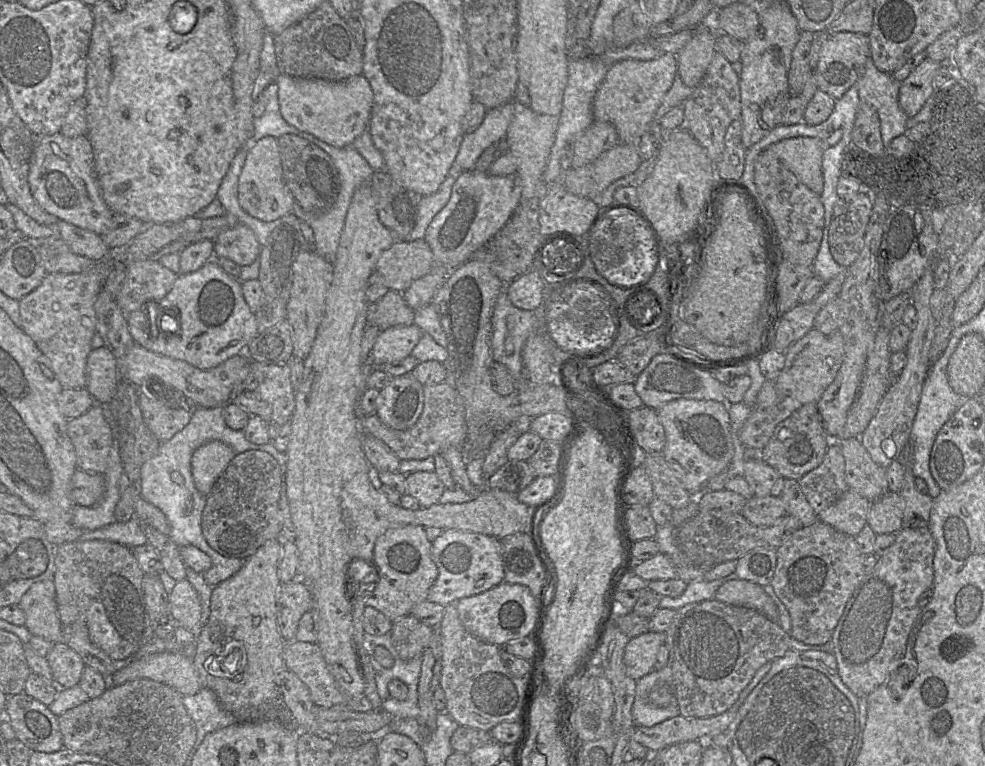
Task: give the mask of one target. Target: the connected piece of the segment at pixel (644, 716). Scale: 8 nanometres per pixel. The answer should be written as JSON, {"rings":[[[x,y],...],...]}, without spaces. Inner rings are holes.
{"rings":[[[670,662],[662,670],[653,670],[648,675],[637,680],[636,695],[632,707],[634,724],[642,727],[653,727],[668,719],[678,716],[678,704],[667,707],[656,707],[649,701],[649,693],[656,684],[669,684],[672,682],[672,669]]]}

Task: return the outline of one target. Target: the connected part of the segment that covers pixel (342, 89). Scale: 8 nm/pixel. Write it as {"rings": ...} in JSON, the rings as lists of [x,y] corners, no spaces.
{"rings":[[[280,73],[276,79],[278,101],[284,120],[300,131],[334,147],[352,145],[370,122],[373,91],[363,74],[342,81],[302,78]]]}

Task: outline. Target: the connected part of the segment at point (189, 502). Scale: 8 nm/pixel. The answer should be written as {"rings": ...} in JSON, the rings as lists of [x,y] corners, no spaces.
{"rings":[[[198,407],[189,423],[177,432],[168,441],[163,442],[157,454],[147,460],[141,467],[141,496],[148,502],[157,506],[165,514],[170,525],[169,536],[177,546],[193,545],[198,547],[211,558],[212,564],[202,574],[205,581],[212,587],[228,579],[241,569],[246,559],[224,556],[210,546],[202,531],[202,512],[206,505],[206,496],[199,492],[194,484],[191,474],[191,458],[201,445],[210,441],[221,441],[240,454],[251,449],[269,452],[277,460],[281,472],[282,483],[280,492],[280,509],[283,516],[283,528],[293,529],[289,503],[286,495],[285,472],[286,464],[282,453],[272,444],[255,444],[246,439],[244,430],[230,428],[223,416],[224,407],[203,408]]]}

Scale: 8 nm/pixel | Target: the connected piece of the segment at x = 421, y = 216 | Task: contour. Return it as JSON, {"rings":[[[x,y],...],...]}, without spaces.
{"rings":[[[453,163],[444,182],[431,195],[421,195],[419,211],[415,216],[415,225],[404,241],[413,241],[425,237],[426,231],[437,213],[448,203],[452,187],[464,170]]]}

